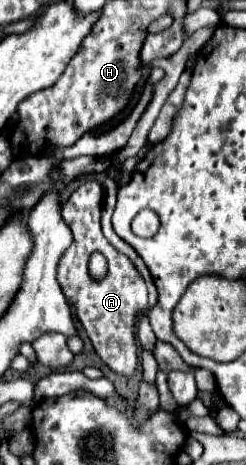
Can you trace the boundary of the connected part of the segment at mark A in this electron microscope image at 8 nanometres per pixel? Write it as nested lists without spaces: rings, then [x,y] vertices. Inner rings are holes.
[[[95,180],[82,183],[68,202],[62,206],[62,220],[72,230],[72,244],[62,254],[58,266],[58,282],[66,294],[66,298],[76,306],[78,320],[88,332],[98,356],[118,374],[132,376],[138,366],[138,346],[136,346],[136,316],[140,316],[148,306],[148,292],[144,278],[136,270],[136,266],[128,260],[128,256],[120,254],[102,234],[100,228],[102,212],[103,187]],[[94,252],[106,256],[108,270],[106,276],[94,280],[88,272],[88,260]]]

